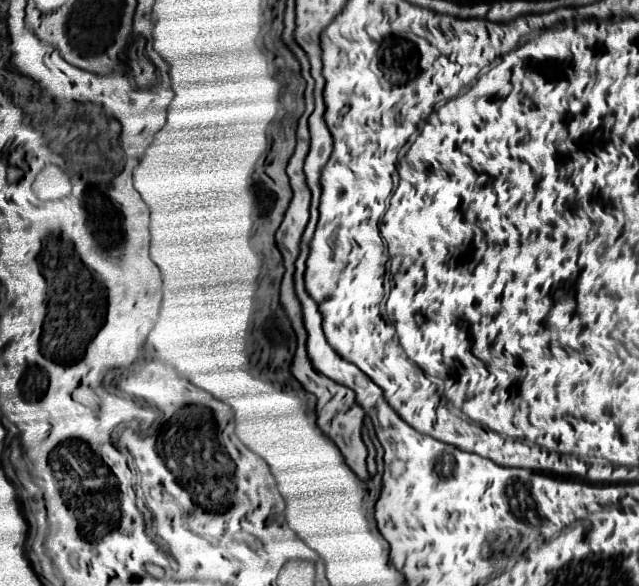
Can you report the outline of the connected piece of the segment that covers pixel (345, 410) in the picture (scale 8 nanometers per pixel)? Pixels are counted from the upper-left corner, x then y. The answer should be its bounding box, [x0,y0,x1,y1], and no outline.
[291,315,369,479]

